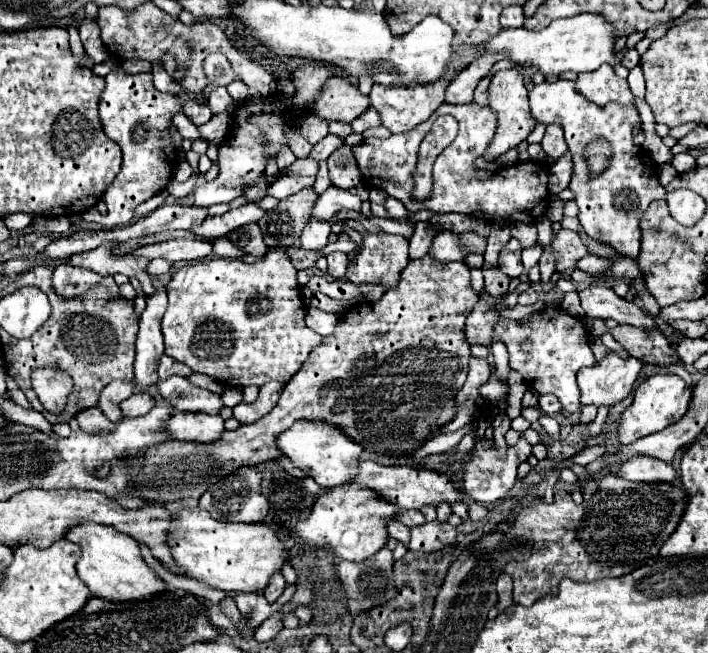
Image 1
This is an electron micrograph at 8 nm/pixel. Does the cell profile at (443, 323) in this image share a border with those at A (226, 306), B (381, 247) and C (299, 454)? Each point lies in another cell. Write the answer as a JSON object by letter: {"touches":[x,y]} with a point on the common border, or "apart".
{"A":{"touches":[305,359]},"B":{"touches":[399,276]},"C":{"touches":[321,420]}}

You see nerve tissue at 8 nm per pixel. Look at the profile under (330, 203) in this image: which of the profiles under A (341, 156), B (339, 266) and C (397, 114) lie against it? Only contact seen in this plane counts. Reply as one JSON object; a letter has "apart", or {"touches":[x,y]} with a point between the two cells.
{"A":{"touches":[341,188]},"B":"apart","C":"apart"}

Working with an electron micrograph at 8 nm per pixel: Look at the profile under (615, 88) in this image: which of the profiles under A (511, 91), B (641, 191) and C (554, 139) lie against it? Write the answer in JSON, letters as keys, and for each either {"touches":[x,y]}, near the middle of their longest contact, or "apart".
{"A":"apart","B":{"touches":[595,103]},"C":"apart"}

